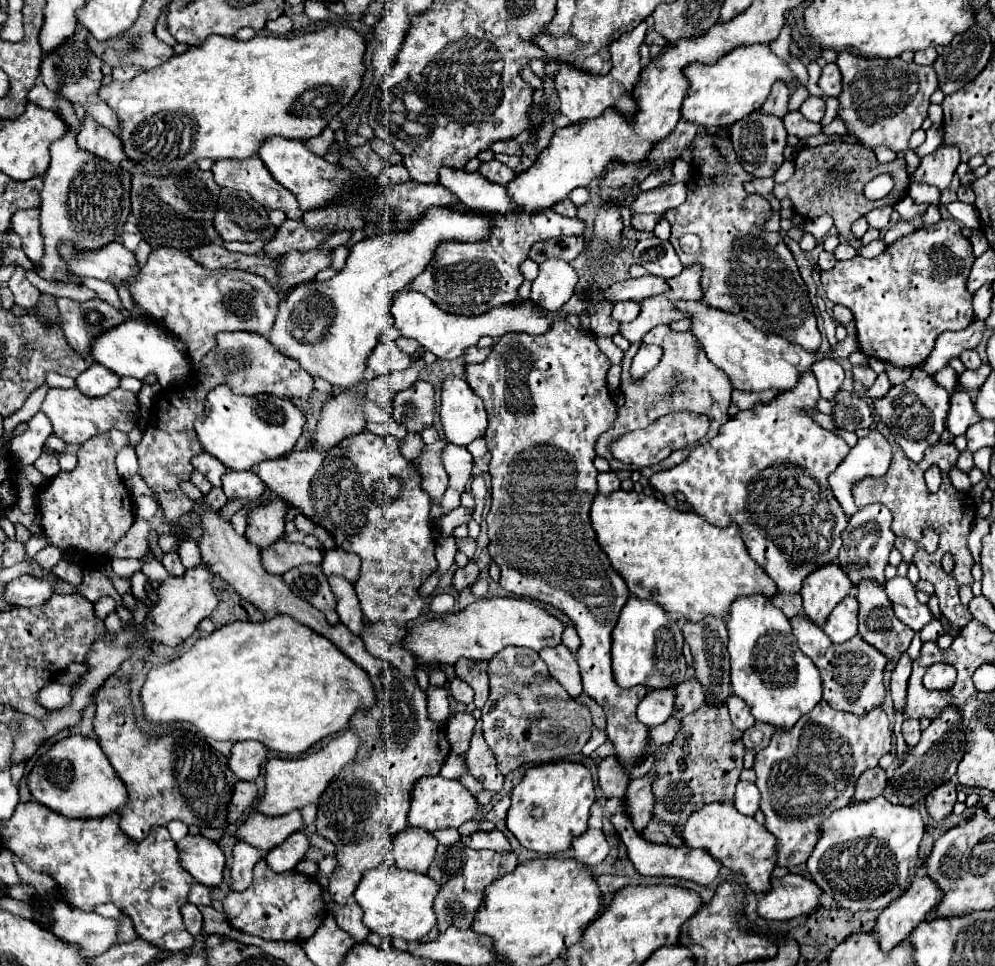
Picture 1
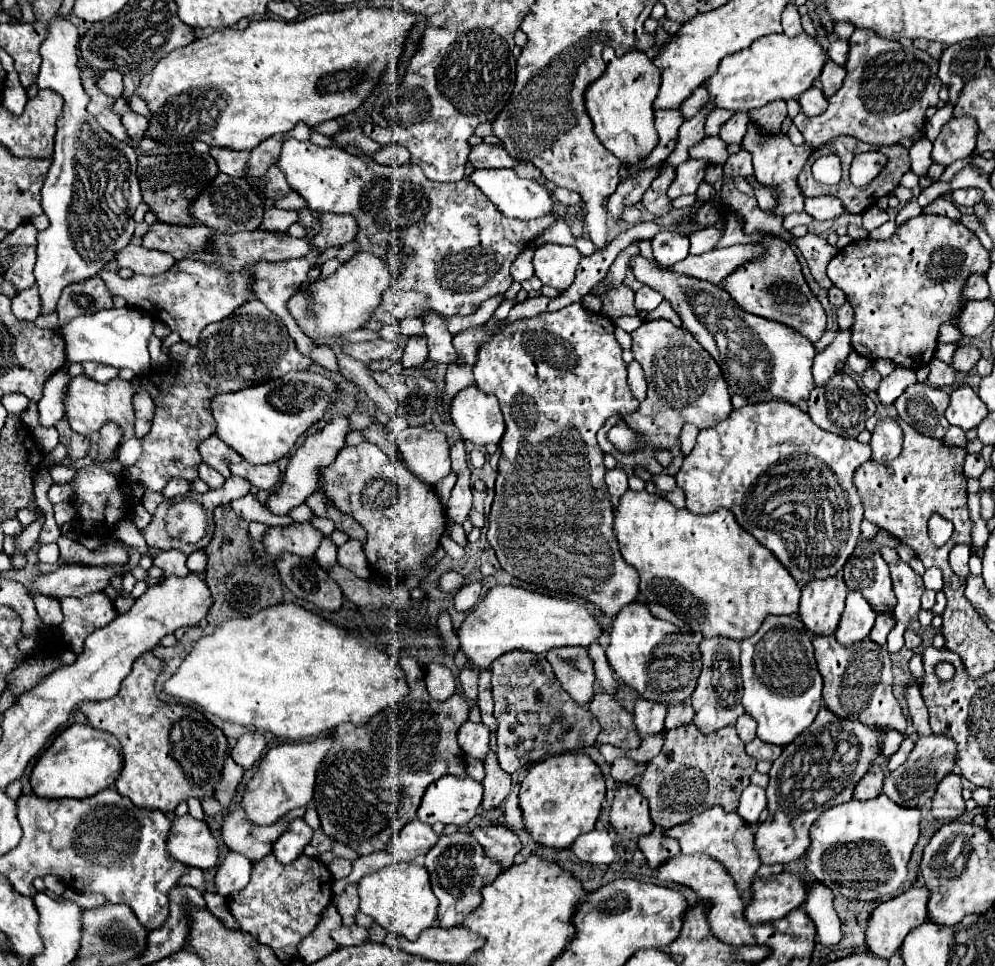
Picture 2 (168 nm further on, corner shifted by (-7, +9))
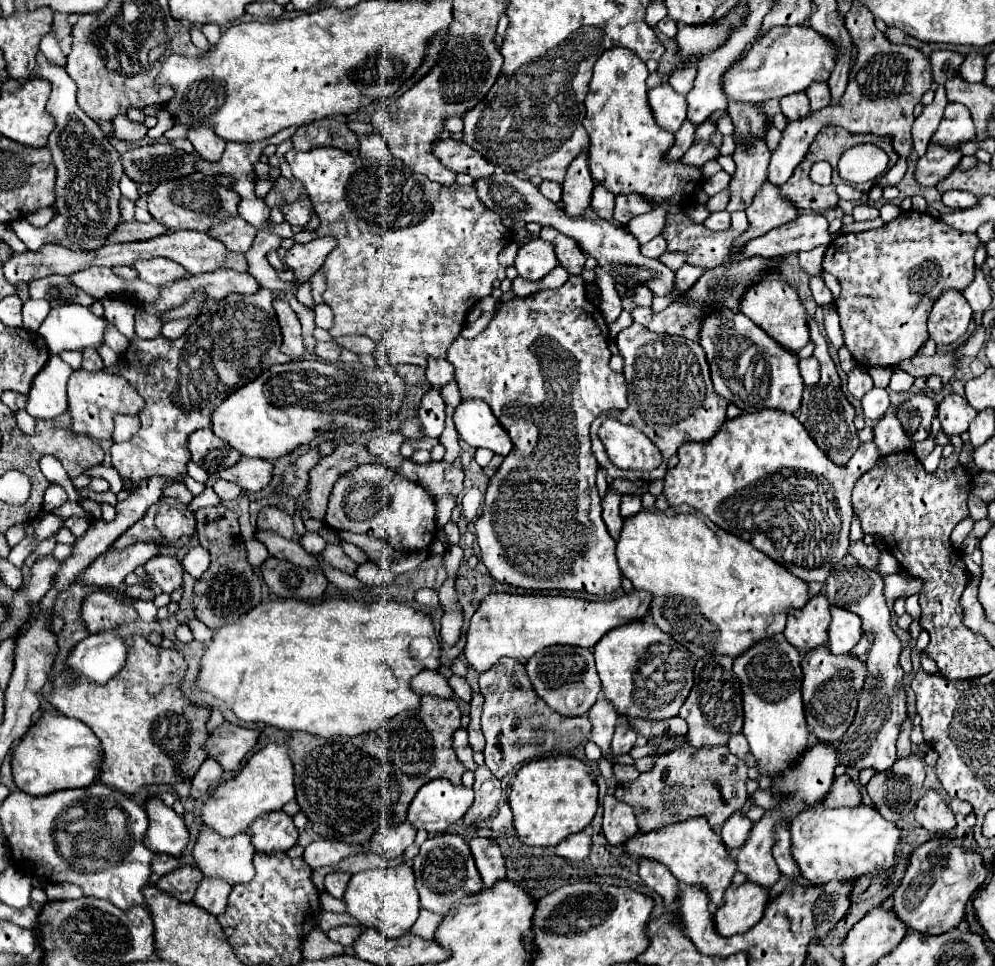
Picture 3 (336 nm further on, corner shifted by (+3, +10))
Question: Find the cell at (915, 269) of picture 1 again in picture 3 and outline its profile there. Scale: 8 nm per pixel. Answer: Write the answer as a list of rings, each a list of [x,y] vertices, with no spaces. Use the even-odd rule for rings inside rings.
[[[901,212],[893,222],[859,234],[839,234],[825,252],[823,270],[833,274],[841,284],[841,296],[837,300],[837,314],[841,318],[843,338],[847,350],[853,354],[857,366],[871,368],[875,362],[899,364],[901,360],[913,358],[923,340],[927,340],[927,318],[935,300],[945,290],[965,290],[975,276],[975,250],[979,246],[977,234],[959,232],[923,212]]]

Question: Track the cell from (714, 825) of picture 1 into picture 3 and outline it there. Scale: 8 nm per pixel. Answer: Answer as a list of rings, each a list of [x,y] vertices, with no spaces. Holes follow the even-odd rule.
[[[695,816],[645,834],[639,832],[637,836],[625,842],[625,850],[627,854],[653,858],[665,864],[671,874],[683,884],[701,884],[709,892],[709,898],[715,906],[723,904],[725,888],[731,884],[733,874],[737,872],[737,862],[731,858],[721,834],[709,826],[709,820],[705,816]]]

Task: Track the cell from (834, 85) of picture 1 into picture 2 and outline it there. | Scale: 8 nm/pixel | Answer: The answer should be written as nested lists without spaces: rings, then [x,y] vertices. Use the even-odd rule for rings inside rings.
[[[827,61],[827,65],[821,71],[821,77],[819,77],[823,95],[829,99],[833,93],[837,93],[837,89],[843,85],[843,79],[845,79],[845,69],[835,65],[833,61]]]

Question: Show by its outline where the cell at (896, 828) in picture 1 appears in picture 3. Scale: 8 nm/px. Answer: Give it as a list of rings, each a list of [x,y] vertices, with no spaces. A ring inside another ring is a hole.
[[[873,806],[855,808],[809,808],[797,814],[789,826],[791,852],[801,868],[801,876],[811,884],[825,884],[829,880],[857,880],[865,874],[885,874],[895,866],[901,830],[885,820]]]

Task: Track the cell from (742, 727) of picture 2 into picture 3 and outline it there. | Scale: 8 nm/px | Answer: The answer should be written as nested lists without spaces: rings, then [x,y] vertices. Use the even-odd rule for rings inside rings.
[[[741,732],[731,734],[727,746],[729,746],[729,750],[731,750],[735,756],[739,756],[739,758],[743,758],[743,756],[749,752],[749,744],[747,744],[747,740],[745,740],[745,736],[743,736]]]

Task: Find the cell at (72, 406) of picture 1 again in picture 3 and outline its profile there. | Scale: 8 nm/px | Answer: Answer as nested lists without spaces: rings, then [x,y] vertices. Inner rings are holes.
[[[75,370],[67,382],[67,394],[69,394],[69,414],[73,420],[71,432],[85,434],[95,440],[111,440],[115,414],[139,414],[139,410],[145,406],[137,390],[133,390],[125,378],[109,374],[105,370],[97,374]]]

